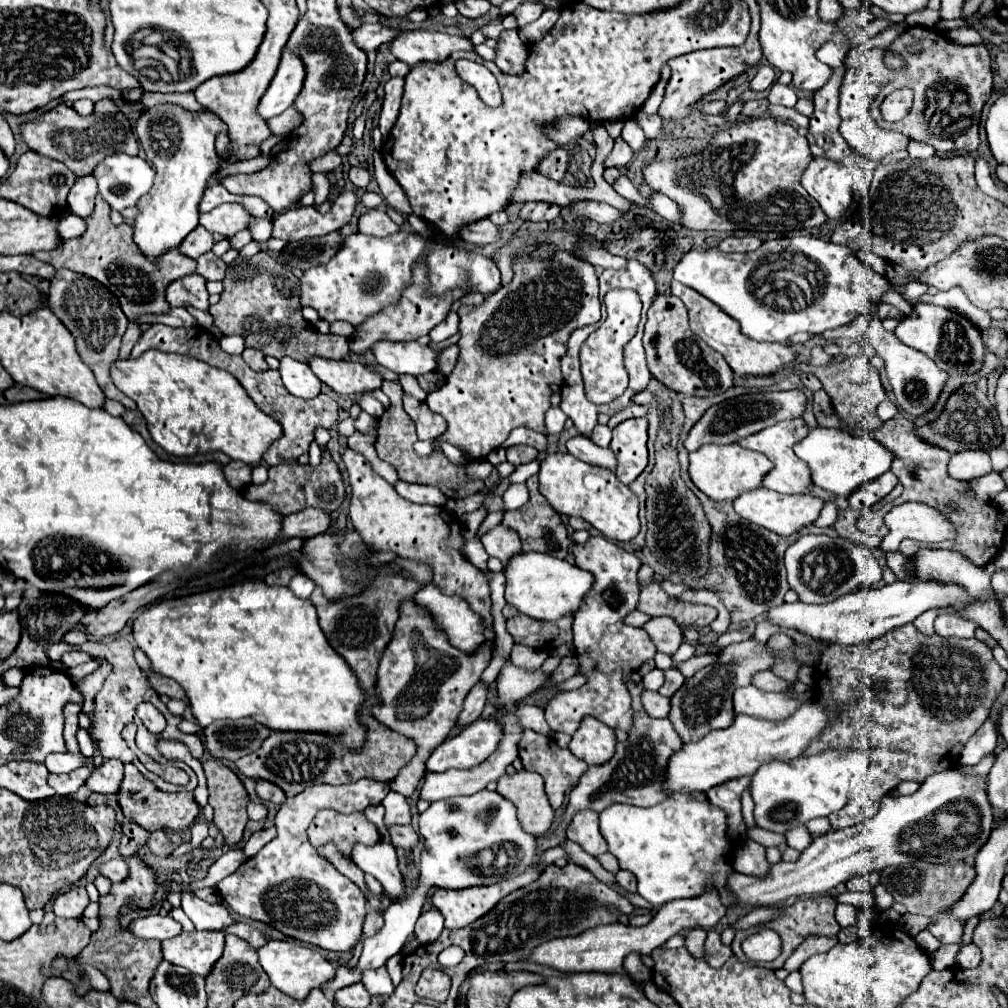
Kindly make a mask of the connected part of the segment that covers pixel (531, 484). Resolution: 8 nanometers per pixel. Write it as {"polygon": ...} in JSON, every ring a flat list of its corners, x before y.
{"polygon":[[530,476,528,478,528,490,530,490,530,500,518,508,518,510,510,510,504,514,502,524,508,528,514,528,520,534,520,542,522,542,522,550,524,552,544,552,550,554,554,558,566,558,568,548,570,548,570,538,568,538,568,530,564,526,564,522,560,520,558,512,552,510,552,506,548,504,548,500,540,494,538,490,538,476]]}

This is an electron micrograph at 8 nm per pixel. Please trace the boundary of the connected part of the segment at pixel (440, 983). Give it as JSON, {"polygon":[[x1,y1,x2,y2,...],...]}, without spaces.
{"polygon":[[428,968,428,970,424,970,424,974,420,976,420,980,416,984,416,994,420,998,444,1002,448,997,450,984,452,984,452,980,448,974,444,974,438,968]]}

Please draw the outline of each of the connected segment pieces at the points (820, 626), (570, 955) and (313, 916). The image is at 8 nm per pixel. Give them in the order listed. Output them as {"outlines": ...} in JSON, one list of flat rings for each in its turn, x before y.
{"outlines":[[[916,580,916,582,900,582,886,584,884,588,866,588,858,592,844,594,828,604,782,604,768,610,768,620,780,628,790,628,804,632,810,638,820,638,836,644,862,644,872,638,886,634,892,628,914,622,922,612,930,608,946,610,946,608,962,608,972,598,968,598,966,590,956,584,944,584,936,580]],[[704,894,700,898,692,900,672,900,658,908,656,916,640,928,624,926,624,924,608,924,598,926,596,930,586,930,580,936,574,938,556,938,550,942,544,942,544,946,534,948,530,962,544,964,550,968,556,968,560,972,604,972,604,974,626,974,622,962,630,952,640,954,652,954,654,948,662,946,668,938,678,934,684,928,714,928,718,920,726,914,726,908,722,906,718,894]],[[362,778,344,786,310,786,294,798,286,798,276,814,278,836,218,884,222,900,238,916,266,922,284,936,324,950,354,950,362,938,362,924,368,912,366,898,352,880,342,876,330,862,318,856,316,848,312,848,308,840,306,830,318,810,332,808,342,814,362,812,368,806,380,804,388,792,390,788,386,782]]]}

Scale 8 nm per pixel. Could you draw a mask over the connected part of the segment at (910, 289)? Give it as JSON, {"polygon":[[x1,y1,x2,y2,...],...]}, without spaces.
{"polygon":[[908,282,908,284,902,286,900,290,904,292,904,296,906,296,912,304,916,304,916,300,918,300,926,290,928,290,928,286,926,286,924,282,922,282,922,284,920,284,920,282]]}

